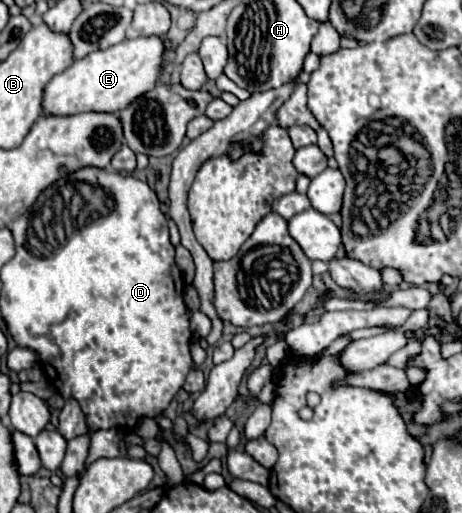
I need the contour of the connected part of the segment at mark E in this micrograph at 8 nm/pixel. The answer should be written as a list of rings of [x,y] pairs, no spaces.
[[[140,36],[134,40],[122,40],[116,46],[96,50],[94,54],[88,54],[82,60],[74,60],[74,64],[68,70],[54,76],[44,90],[44,112],[50,114],[78,114],[86,110],[120,112],[126,106],[130,106],[136,98],[150,92],[158,84],[162,70],[164,70],[164,42],[160,36]]]

